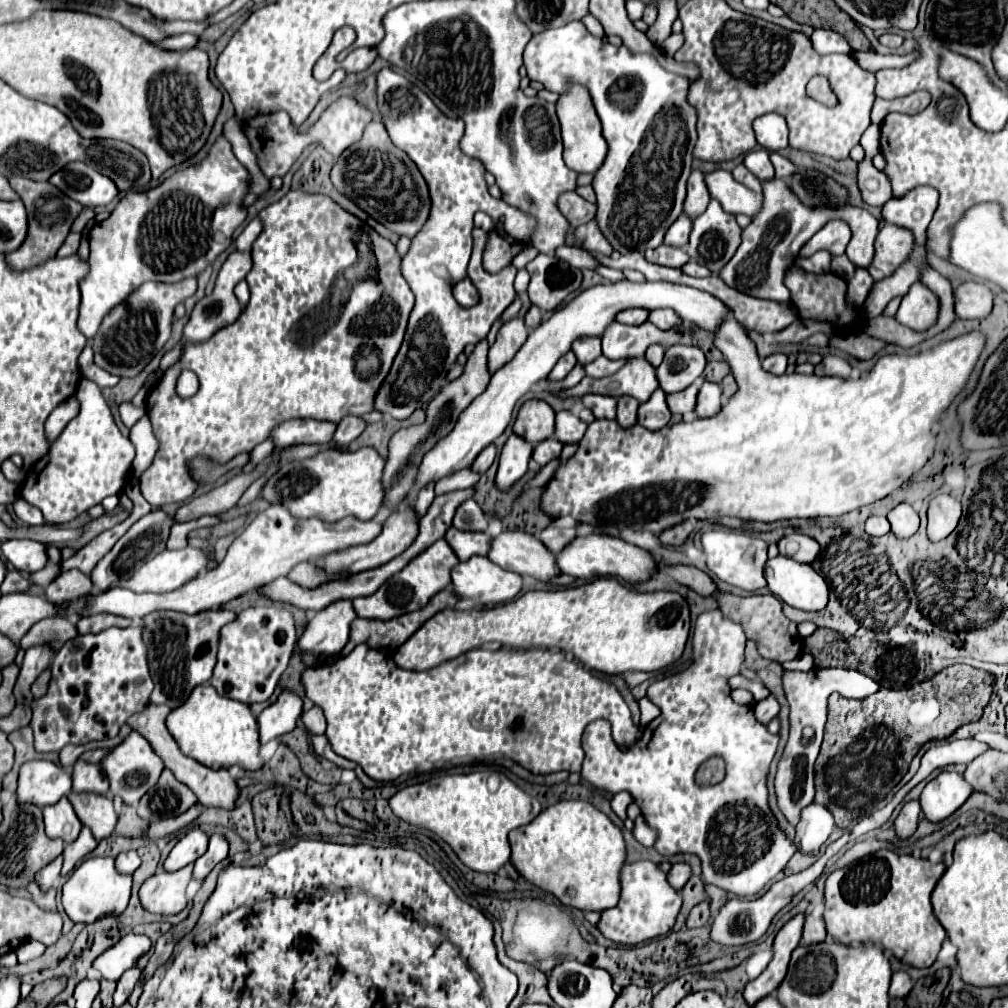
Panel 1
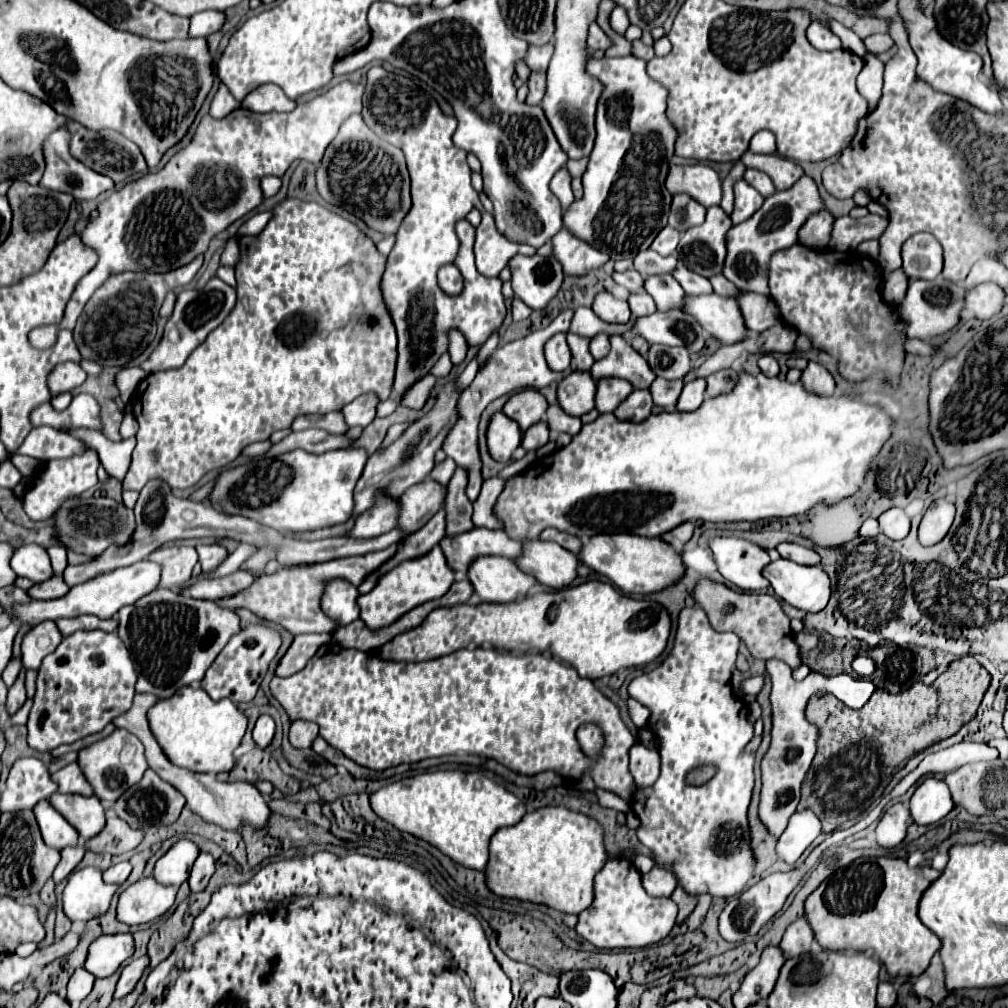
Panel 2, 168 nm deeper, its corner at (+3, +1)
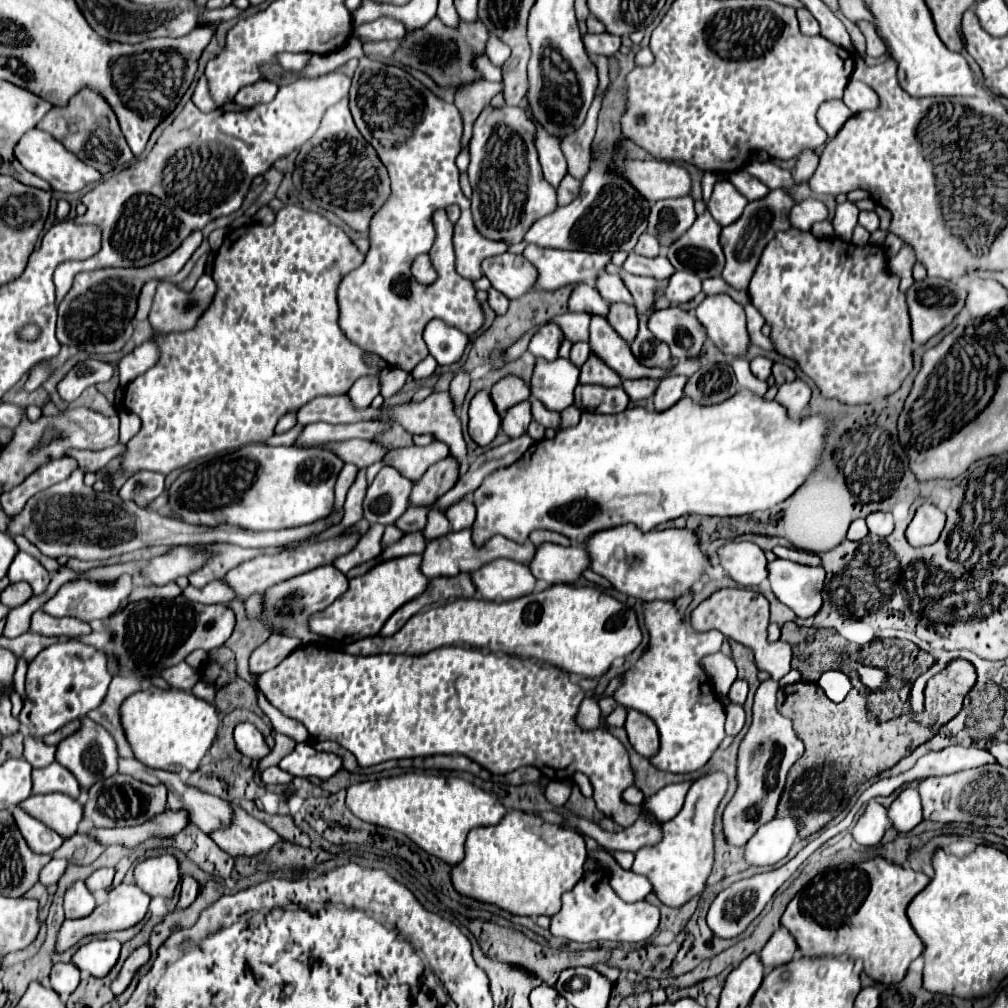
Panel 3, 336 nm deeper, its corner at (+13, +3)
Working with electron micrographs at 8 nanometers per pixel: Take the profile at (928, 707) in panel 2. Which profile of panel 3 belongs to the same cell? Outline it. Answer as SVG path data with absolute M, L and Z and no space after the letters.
M952 660L942 672L928 680L924 690L924 712L916 714L910 710L888 722L870 716L870 710L864 704L866 692L858 692L856 688L844 702L836 704L822 692L822 688L818 688L818 684L796 682L786 686L784 702L778 710L794 722L794 732L804 742L806 752L788 772L788 782L776 816L794 816L798 820L800 838L818 832L850 804L860 784L892 768L914 748L936 736L940 726L950 722L962 710L964 696L974 684L976 668L968 660Z

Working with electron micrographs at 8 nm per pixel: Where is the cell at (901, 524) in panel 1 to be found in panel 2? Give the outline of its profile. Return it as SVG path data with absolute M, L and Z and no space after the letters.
M902 508L886 510L884 514L880 514L878 524L880 524L880 530L892 540L902 540L910 532L910 518Z

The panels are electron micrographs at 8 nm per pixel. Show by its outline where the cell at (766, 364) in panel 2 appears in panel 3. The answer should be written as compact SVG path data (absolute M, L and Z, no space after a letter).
M758 356L758 358L754 358L754 360L750 362L750 366L752 366L752 374L754 374L754 376L758 376L758 378L762 378L762 380L768 380L770 368L772 368L772 360Z

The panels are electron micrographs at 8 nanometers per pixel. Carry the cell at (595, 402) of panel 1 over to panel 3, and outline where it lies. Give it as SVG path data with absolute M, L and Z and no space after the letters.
M540 358L536 360L536 368L532 376L532 396L536 396L546 408L554 412L562 412L564 408L574 404L574 388L578 386L578 376L580 376L580 370L574 364L570 364L570 360L556 358L548 362Z

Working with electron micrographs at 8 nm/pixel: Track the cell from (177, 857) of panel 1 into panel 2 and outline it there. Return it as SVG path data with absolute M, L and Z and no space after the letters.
M178 840L154 866L154 878L162 886L180 886L188 880L190 868L198 858L200 850L190 840Z

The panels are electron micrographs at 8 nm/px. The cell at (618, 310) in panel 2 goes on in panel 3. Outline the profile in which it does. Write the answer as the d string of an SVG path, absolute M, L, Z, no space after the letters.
M578 284L568 300L568 308L570 312L586 312L586 314L596 314L596 316L604 316L610 310L610 304L606 304L606 300L602 300L600 292L594 286L588 284Z

